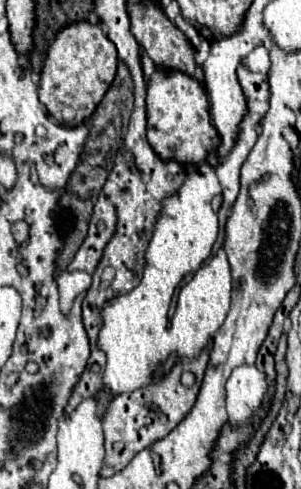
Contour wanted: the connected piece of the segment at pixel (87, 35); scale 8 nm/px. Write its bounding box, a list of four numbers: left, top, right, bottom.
[39,22,117,126]

